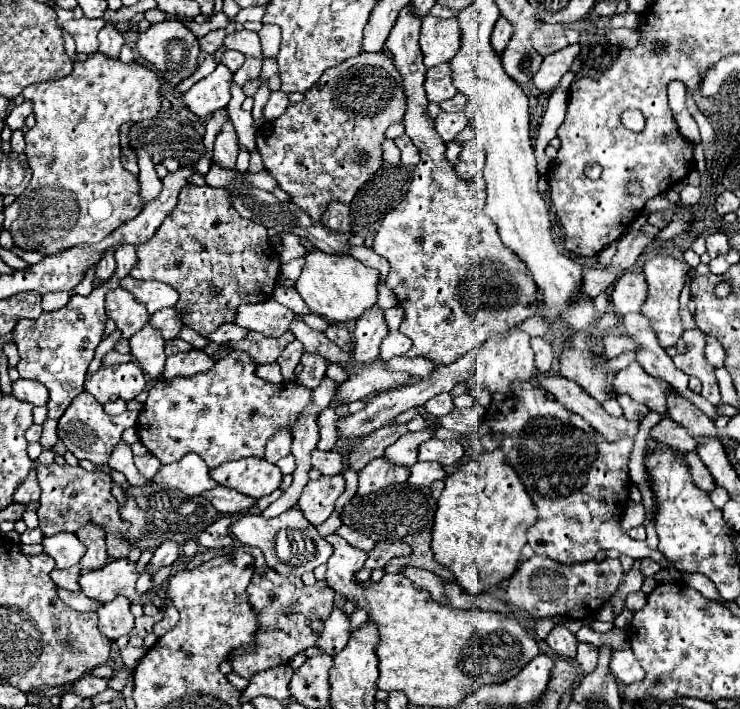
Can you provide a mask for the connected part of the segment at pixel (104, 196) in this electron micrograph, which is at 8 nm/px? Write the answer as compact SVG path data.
M95 52L85 62L75 62L75 68L69 76L53 82L31 84L21 92L25 100L33 102L37 124L25 132L25 154L31 164L33 178L23 194L3 208L3 228L11 232L17 248L51 256L79 244L95 244L143 210L139 180L121 166L119 128L123 122L141 122L159 114L159 86L161 80L153 70L147 70L135 62L123 64L121 60L111 60Z

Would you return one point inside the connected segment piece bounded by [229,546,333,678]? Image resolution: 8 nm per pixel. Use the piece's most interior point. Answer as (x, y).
(291, 615)

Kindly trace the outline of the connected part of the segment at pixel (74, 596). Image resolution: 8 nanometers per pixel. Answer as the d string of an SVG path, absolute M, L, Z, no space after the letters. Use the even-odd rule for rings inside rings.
M59 588L59 596L61 596L61 600L63 600L67 606L71 606L71 608L75 608L75 610L97 610L97 608L101 606L101 602L89 600L89 598L83 596L81 592L67 592L67 590L61 590L61 588Z

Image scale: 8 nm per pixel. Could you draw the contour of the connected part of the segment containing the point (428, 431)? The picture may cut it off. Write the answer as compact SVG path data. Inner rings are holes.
M425 416L427 428L419 430L419 432L407 432L405 436L401 436L393 446L389 446L385 450L385 456L395 462L395 464L403 464L403 466L413 466L417 462L417 450L419 444L427 442L429 438L433 438L433 432L437 428L437 420L435 416Z

